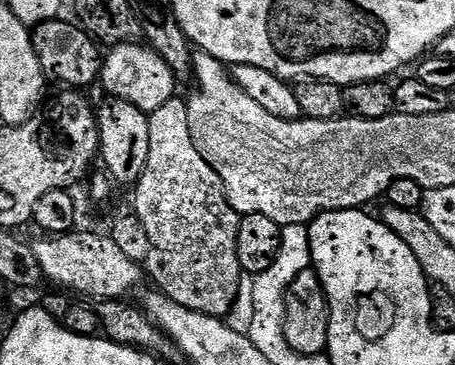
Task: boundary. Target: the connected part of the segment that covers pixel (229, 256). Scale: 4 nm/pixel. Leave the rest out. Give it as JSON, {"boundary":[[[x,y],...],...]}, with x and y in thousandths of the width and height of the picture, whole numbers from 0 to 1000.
{"boundary":[[[382,266],[374,277],[365,277],[365,288],[356,288],[356,299],[332,304],[325,318],[325,340],[330,342],[330,430],[321,438],[321,463],[295,515],[295,532],[299,532],[295,586],[319,619],[321,641],[330,660],[330,693],[321,718],[323,751],[325,742],[334,751],[334,764],[343,773],[336,778],[374,825],[400,836],[413,852],[459,863],[473,874],[492,874],[505,858],[505,847],[523,814],[532,762],[527,718],[523,715],[523,627],[527,625],[532,592],[501,556],[488,496],[475,482],[470,463],[462,463],[453,430],[444,430],[435,419],[435,408],[426,397],[426,375],[418,375],[418,310],[413,307],[413,285],[402,268]]]}

